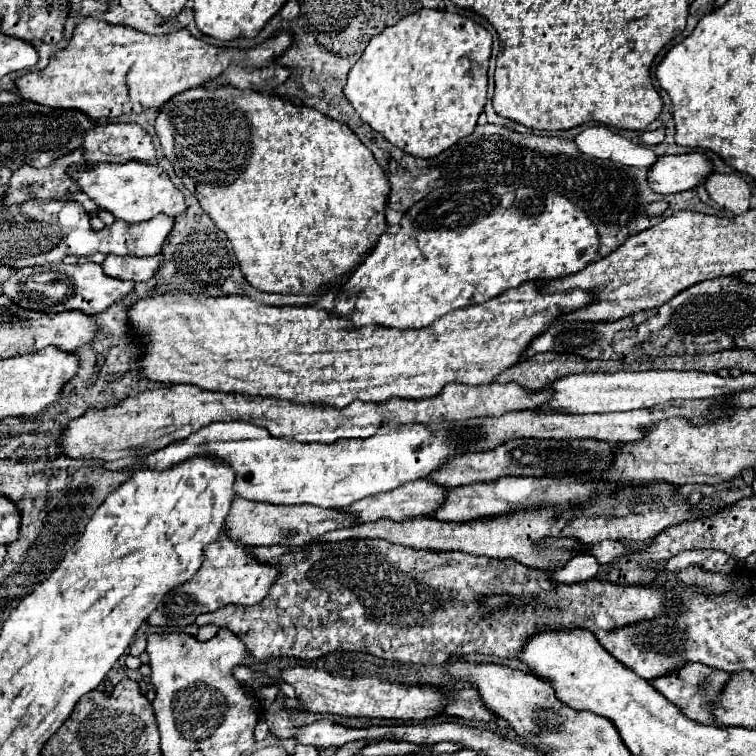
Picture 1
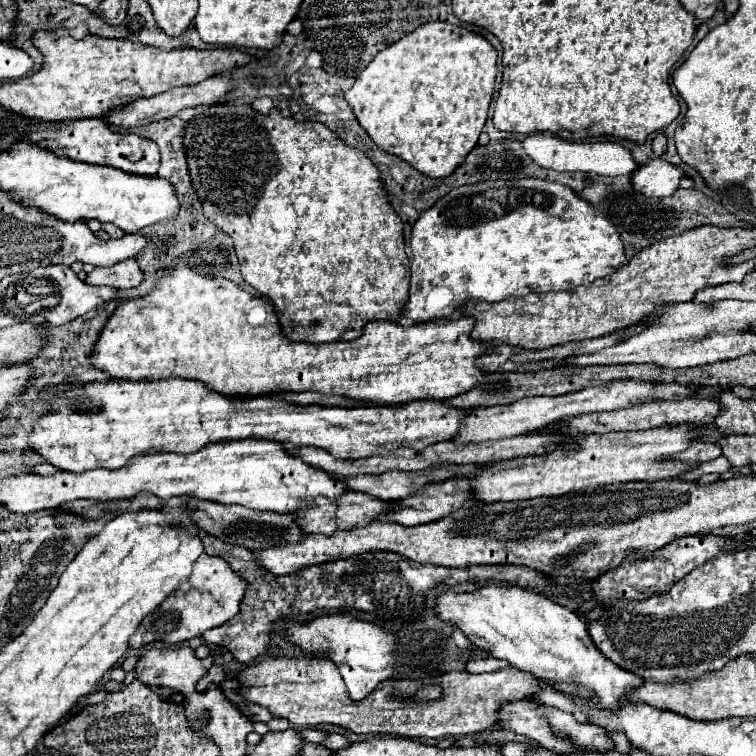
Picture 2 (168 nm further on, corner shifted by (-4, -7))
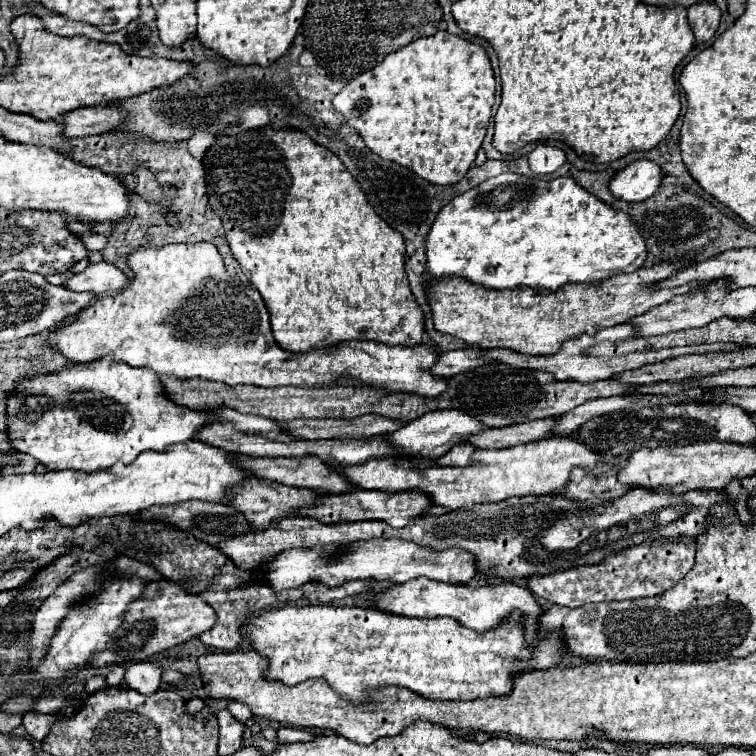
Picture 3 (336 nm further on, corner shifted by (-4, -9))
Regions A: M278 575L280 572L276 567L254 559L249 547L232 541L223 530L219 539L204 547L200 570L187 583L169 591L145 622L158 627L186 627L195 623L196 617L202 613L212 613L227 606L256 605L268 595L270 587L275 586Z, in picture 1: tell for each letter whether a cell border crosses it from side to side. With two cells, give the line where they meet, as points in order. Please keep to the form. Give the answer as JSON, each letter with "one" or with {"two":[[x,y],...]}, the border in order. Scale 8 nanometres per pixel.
{"A":"one"}

